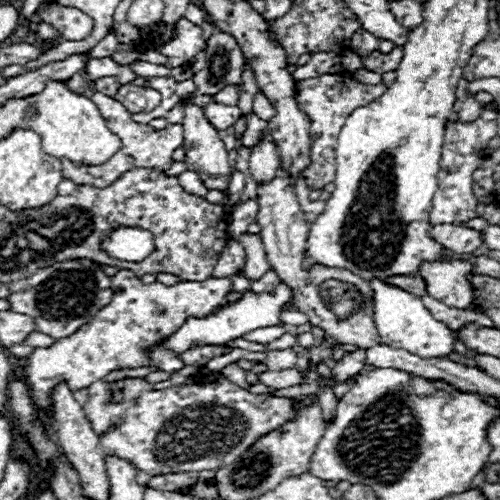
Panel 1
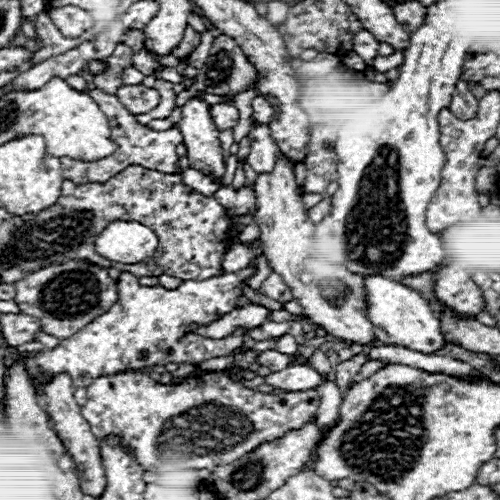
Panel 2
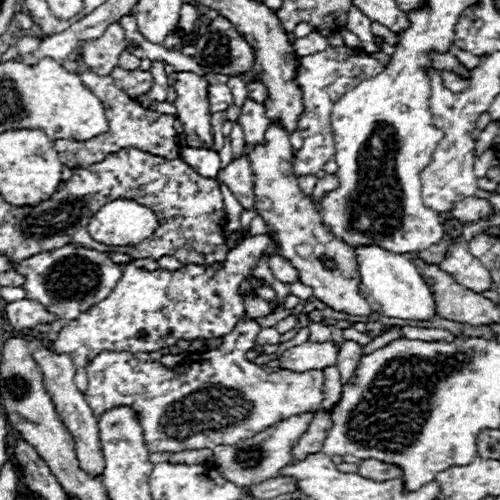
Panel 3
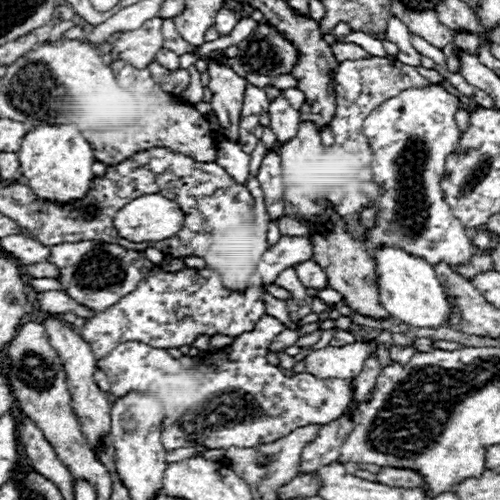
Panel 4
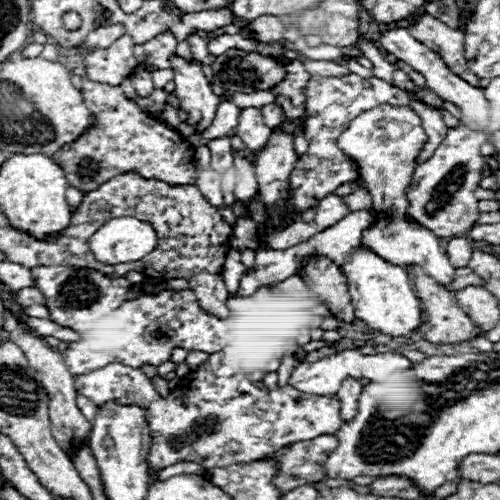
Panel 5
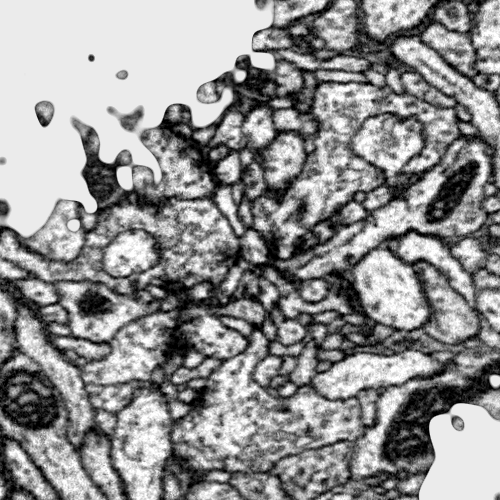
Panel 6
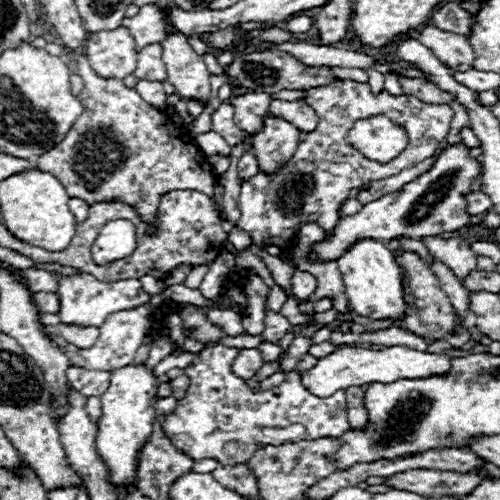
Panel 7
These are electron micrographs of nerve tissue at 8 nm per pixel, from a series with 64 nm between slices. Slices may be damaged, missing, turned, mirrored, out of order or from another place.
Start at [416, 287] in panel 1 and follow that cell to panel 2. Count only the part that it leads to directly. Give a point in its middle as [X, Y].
[423, 283]

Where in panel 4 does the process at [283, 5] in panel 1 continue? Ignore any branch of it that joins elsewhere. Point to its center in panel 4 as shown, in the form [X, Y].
[316, 9]

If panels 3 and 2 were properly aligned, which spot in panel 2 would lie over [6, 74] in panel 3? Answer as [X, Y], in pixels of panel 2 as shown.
[13, 89]

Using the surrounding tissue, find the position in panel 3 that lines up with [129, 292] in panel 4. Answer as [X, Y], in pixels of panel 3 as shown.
[106, 297]

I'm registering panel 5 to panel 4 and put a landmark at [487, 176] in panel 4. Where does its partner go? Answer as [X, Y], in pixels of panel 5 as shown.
[461, 187]

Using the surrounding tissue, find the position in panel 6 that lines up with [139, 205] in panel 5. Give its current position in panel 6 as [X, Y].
[150, 216]

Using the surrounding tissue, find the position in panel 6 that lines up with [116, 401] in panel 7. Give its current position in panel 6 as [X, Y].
[133, 413]

